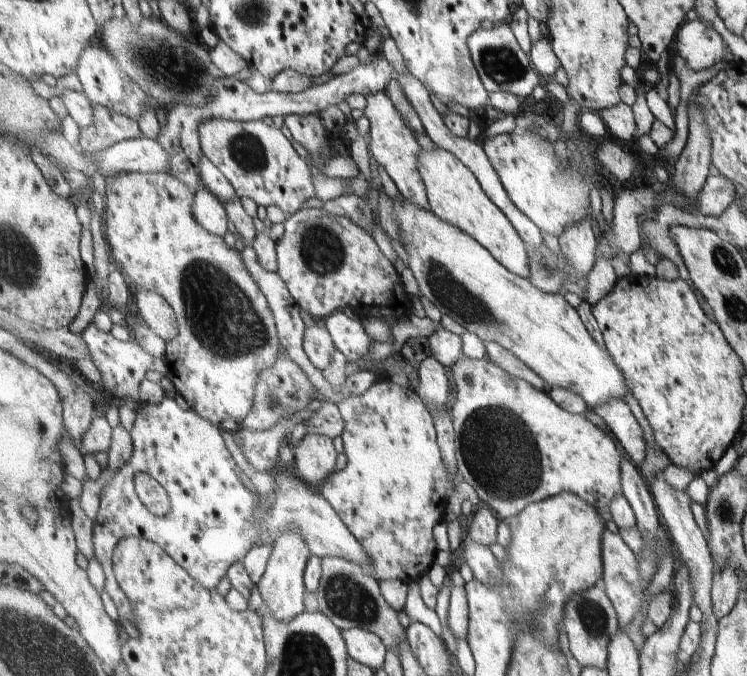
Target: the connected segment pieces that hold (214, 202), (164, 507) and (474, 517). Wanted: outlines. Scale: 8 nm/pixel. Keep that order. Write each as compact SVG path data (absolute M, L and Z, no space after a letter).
M201 187L196 192L196 201L194 204L194 213L196 219L212 233L219 236L225 236L229 231L233 230L230 226L230 218L225 204L220 198L206 187Z
M138 472L133 475L133 484L135 484L135 492L141 503L148 506L154 515L166 517L171 512L171 498L169 498L167 490L155 478Z
M480 505L474 509L469 520L469 528L466 533L469 539L485 546L498 542L498 526L501 520L489 506Z

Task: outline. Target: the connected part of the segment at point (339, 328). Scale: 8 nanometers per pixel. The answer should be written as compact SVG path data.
M337 311L325 318L325 325L333 337L338 350L346 360L357 361L368 358L372 344L359 319L349 318L343 311Z

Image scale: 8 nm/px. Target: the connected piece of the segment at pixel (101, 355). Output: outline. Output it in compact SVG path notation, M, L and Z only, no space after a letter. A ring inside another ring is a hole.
M95 321L89 323L82 335L88 343L92 359L96 362L104 378L103 386L105 388L100 389L100 387L94 385L98 391L107 389L117 397L123 396L123 394L131 394L138 398L139 384L145 378L147 370L159 372L162 375L168 372L168 365L165 360L147 352L132 335L128 341L122 342L119 338L115 338L110 331L101 330Z

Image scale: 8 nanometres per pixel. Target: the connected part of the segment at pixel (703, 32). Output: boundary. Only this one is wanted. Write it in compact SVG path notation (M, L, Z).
M700 19L685 22L675 41L685 66L695 72L715 66L727 54L728 44L723 35Z

